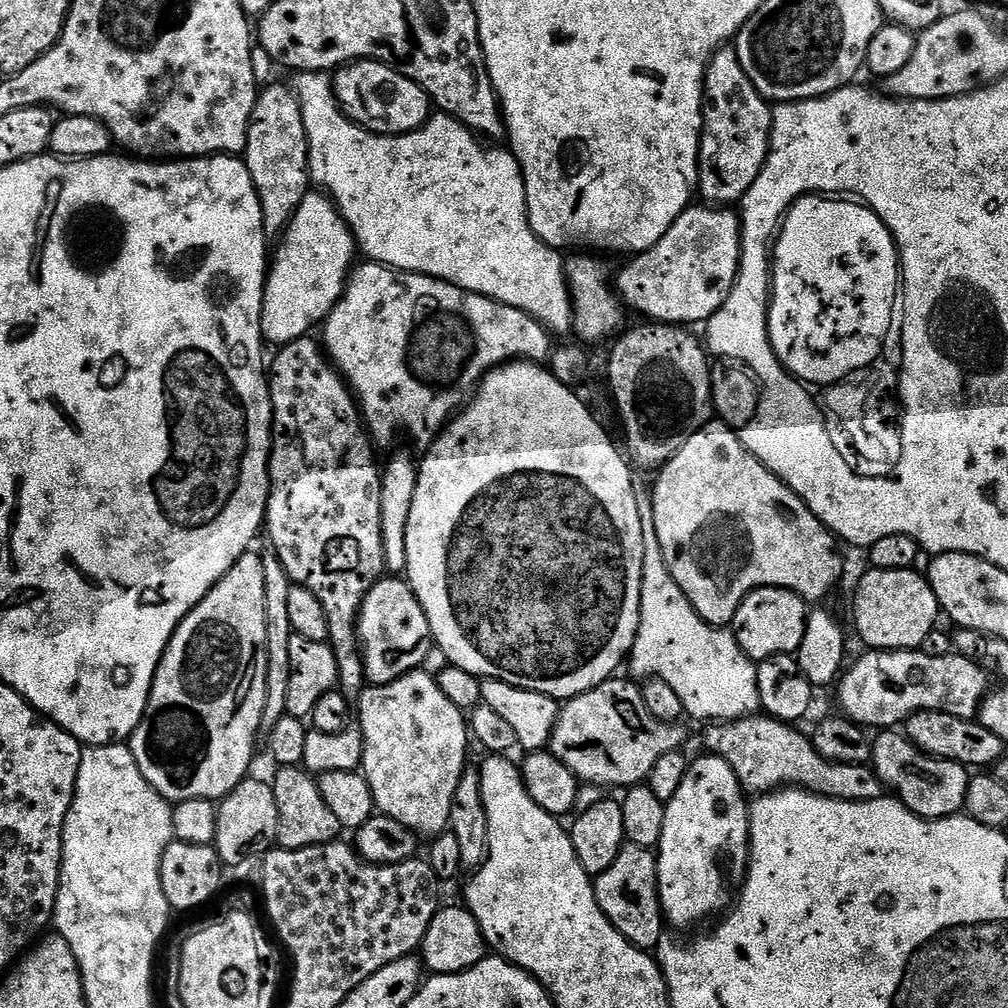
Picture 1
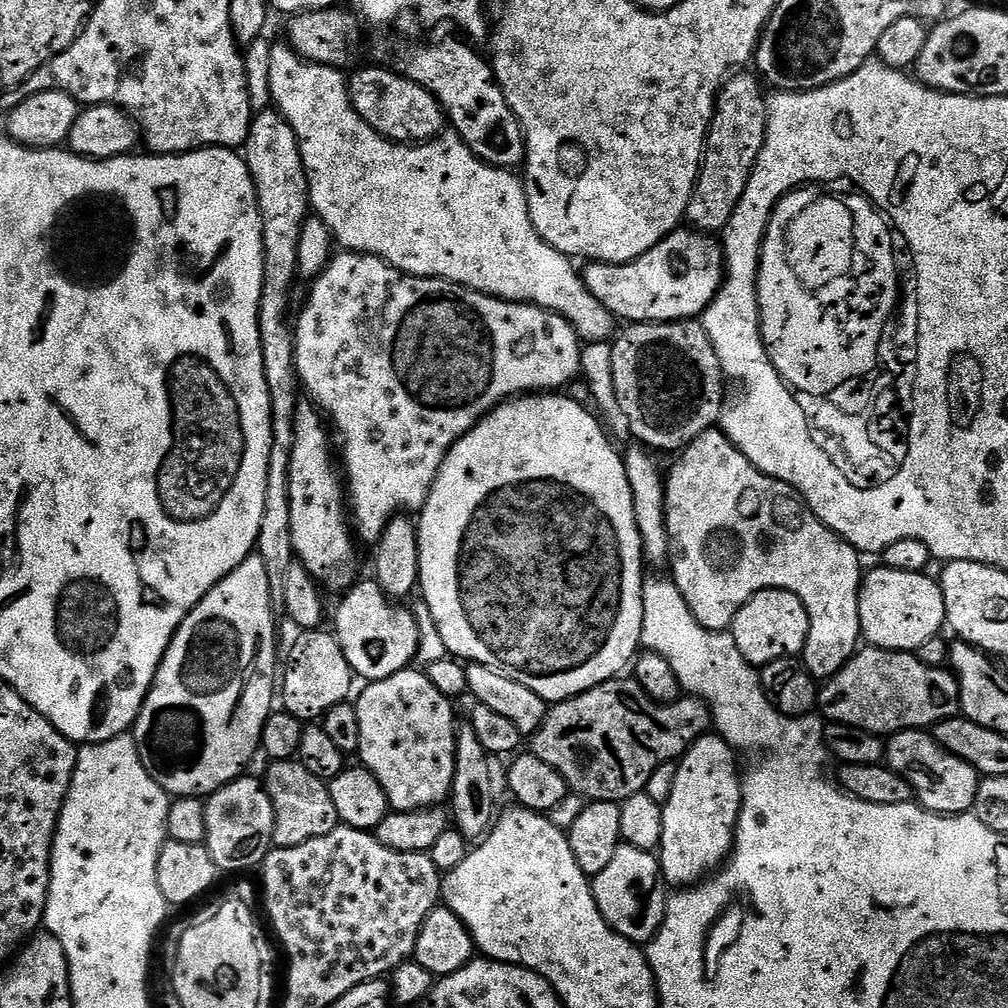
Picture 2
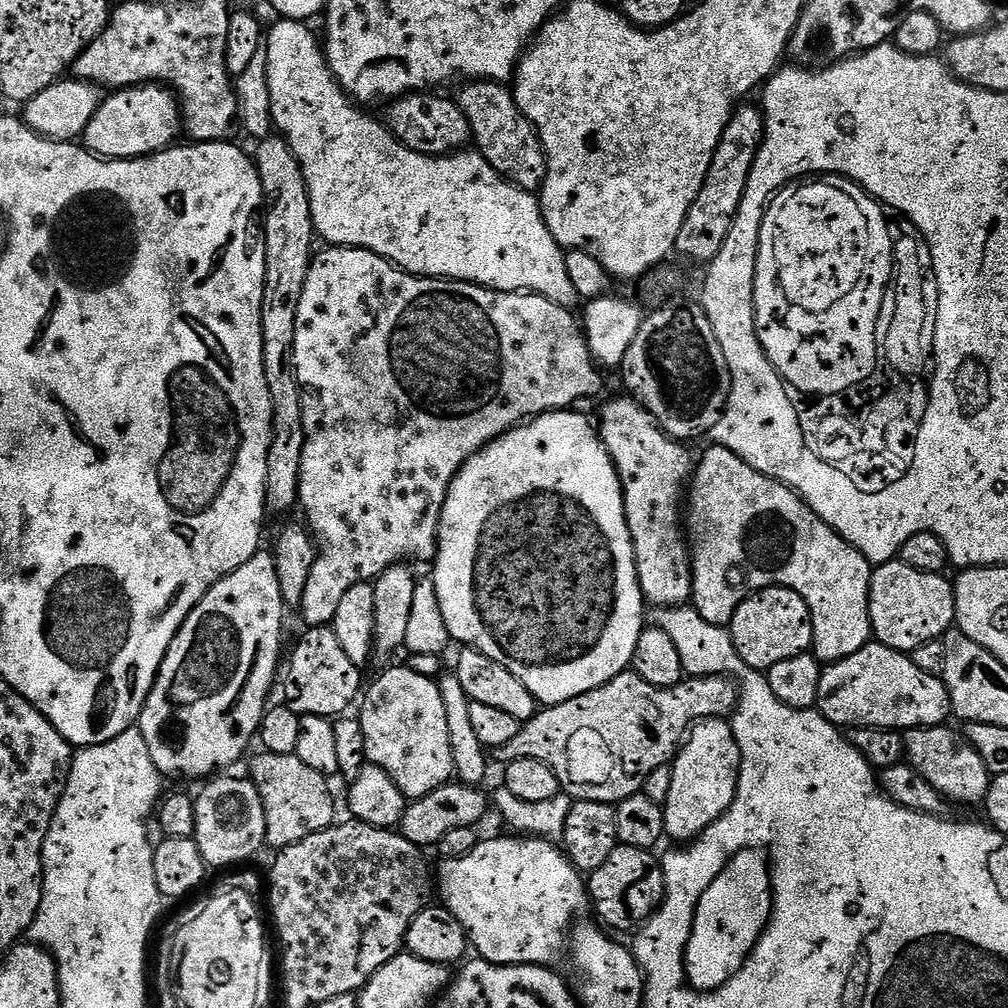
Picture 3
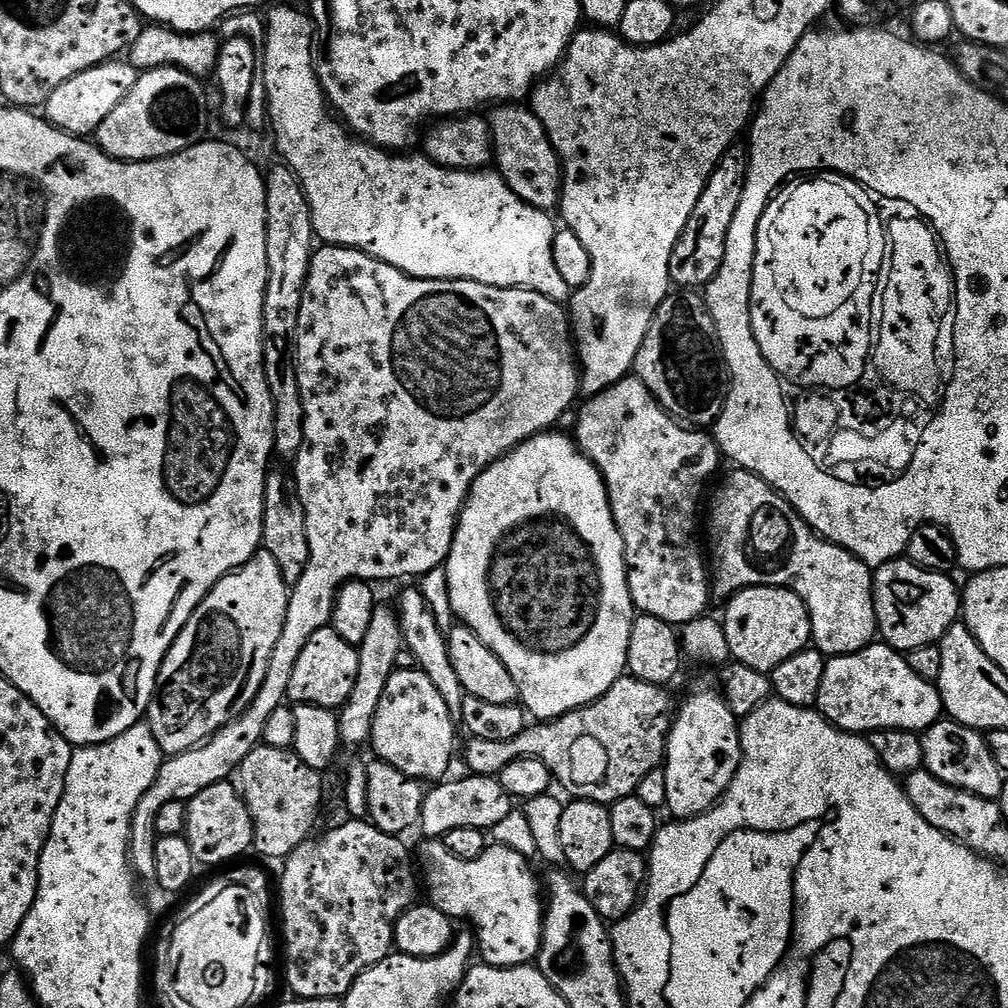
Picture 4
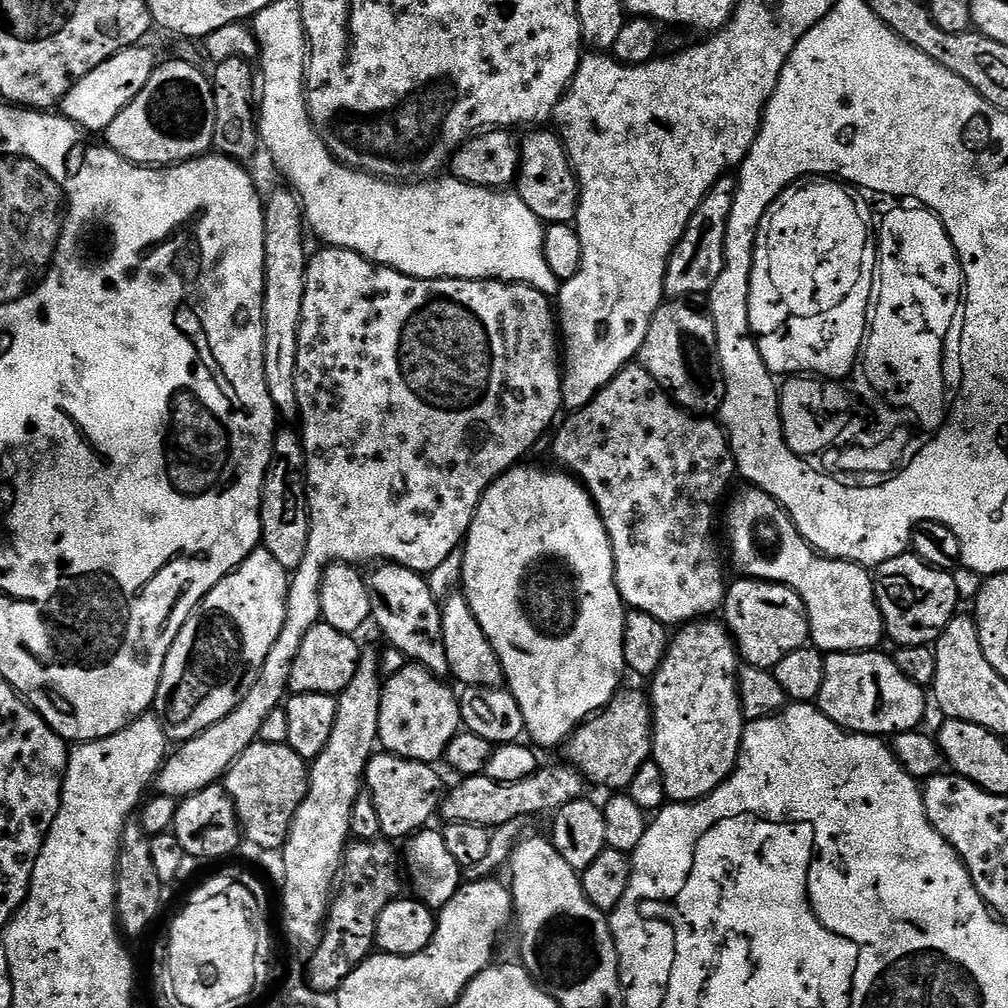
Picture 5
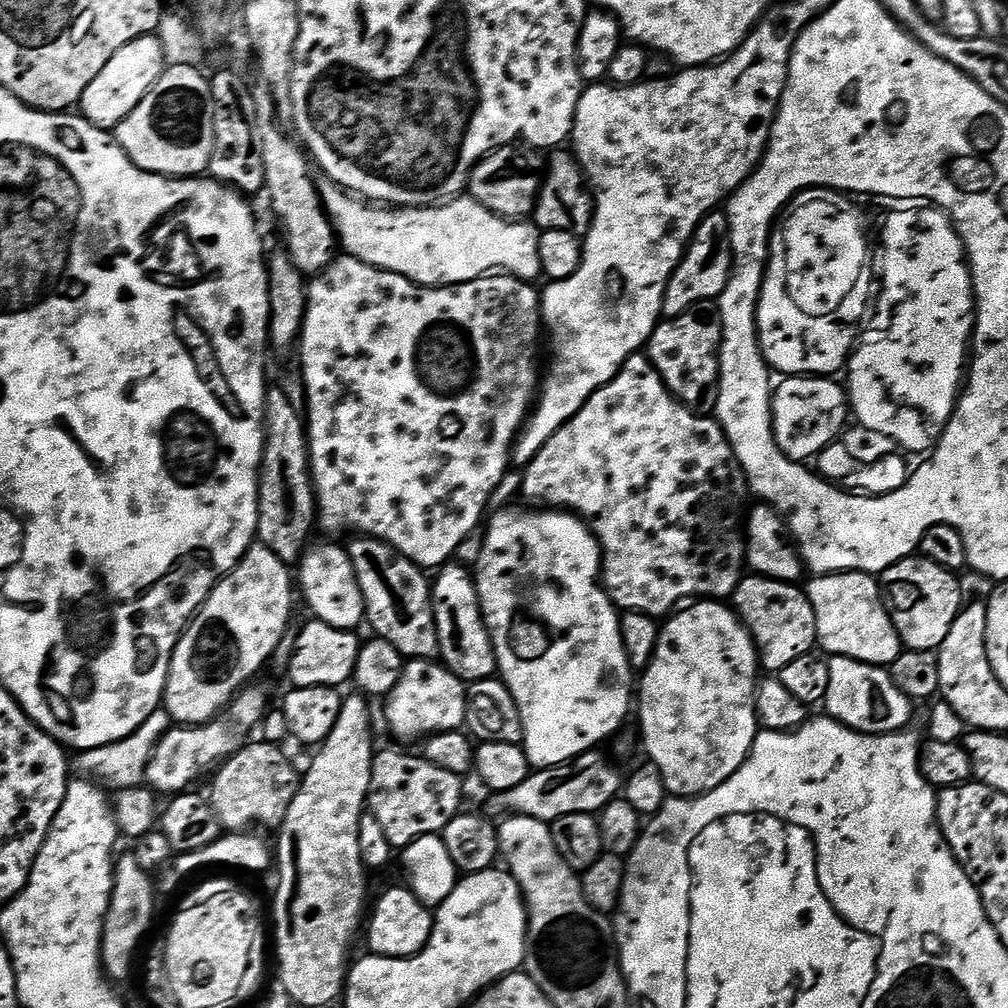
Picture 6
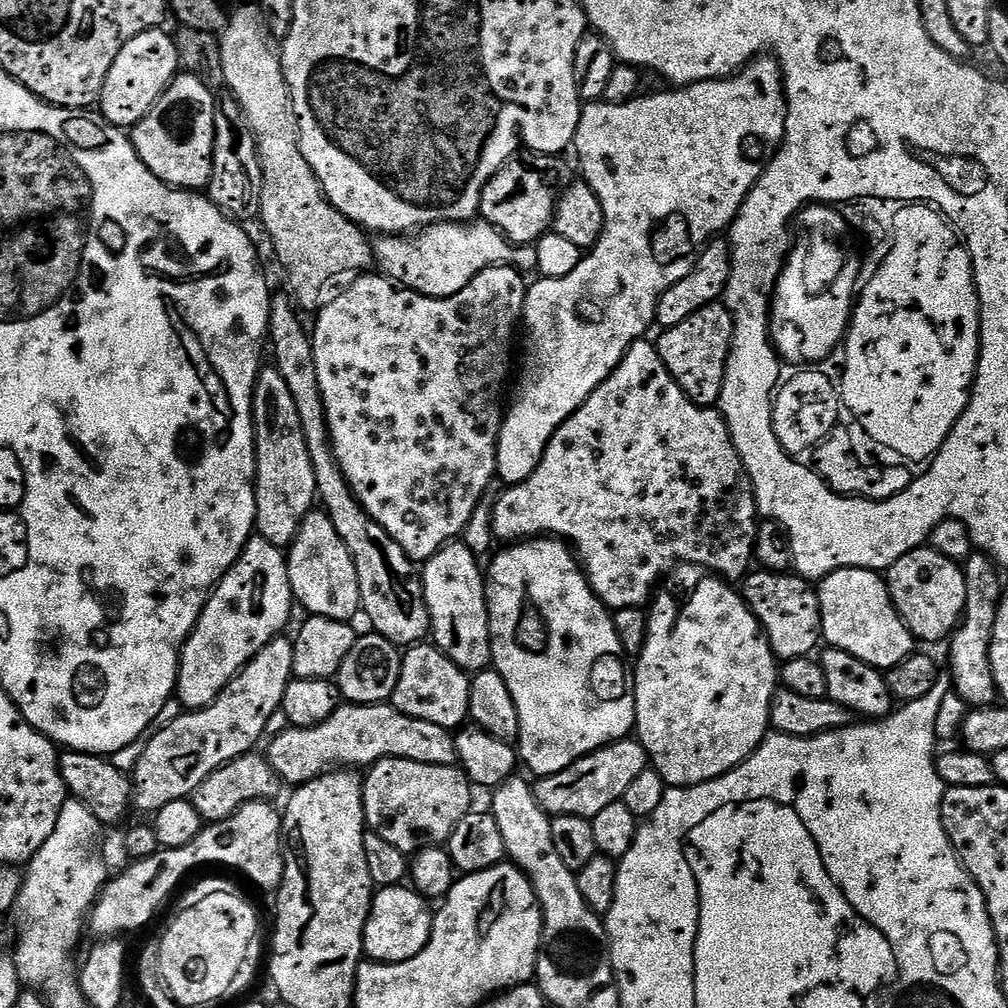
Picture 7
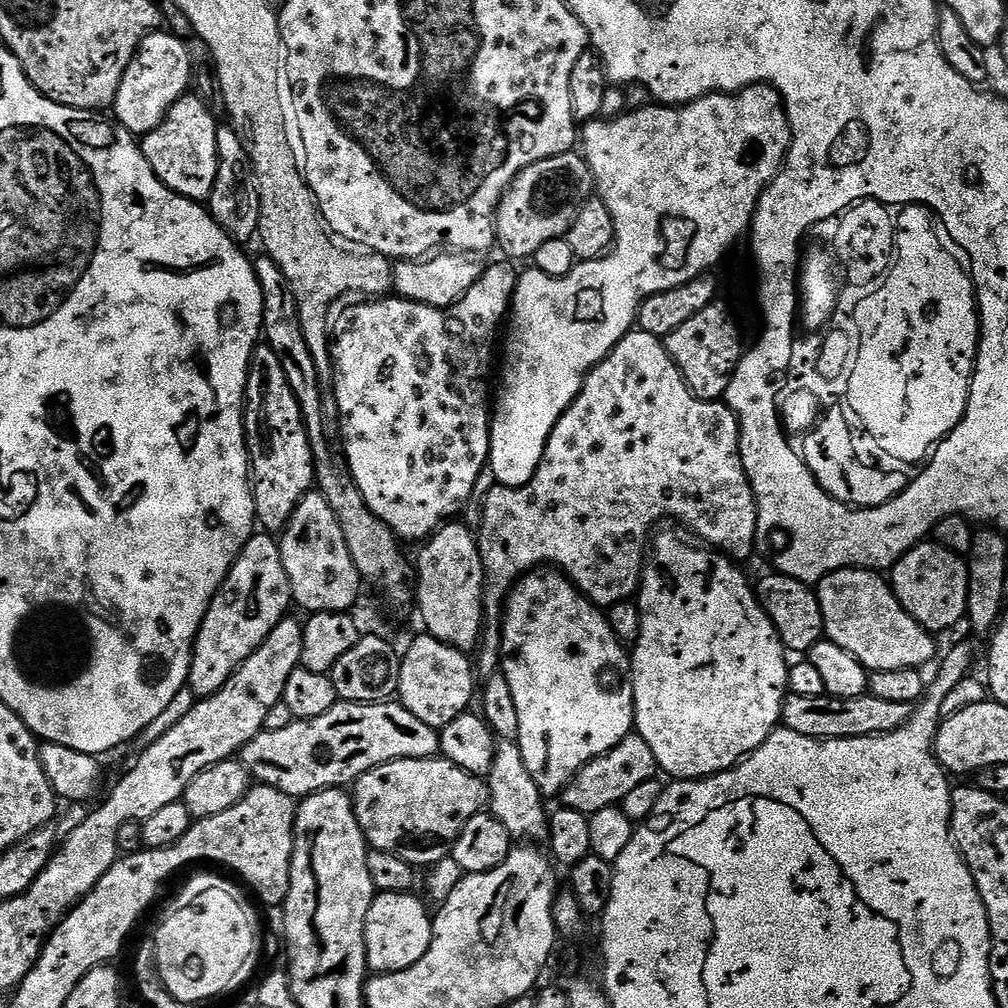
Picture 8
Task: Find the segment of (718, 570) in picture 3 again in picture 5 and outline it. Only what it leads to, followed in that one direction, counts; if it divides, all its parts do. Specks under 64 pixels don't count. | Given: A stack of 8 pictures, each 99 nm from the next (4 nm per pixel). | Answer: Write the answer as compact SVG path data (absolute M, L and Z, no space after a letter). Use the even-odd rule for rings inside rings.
M749 487L748 492L732 504L728 512L728 540L732 543L730 560L741 568L745 577L754 580L768 580L771 584L785 584L802 598L808 607L810 640L825 654L833 652L866 652L881 647L880 639L885 639L886 629L880 607L876 601L874 576L865 565L852 564L849 560L833 560L831 556L821 556L812 545L802 538L800 526L788 517L788 511L770 494L760 488Z

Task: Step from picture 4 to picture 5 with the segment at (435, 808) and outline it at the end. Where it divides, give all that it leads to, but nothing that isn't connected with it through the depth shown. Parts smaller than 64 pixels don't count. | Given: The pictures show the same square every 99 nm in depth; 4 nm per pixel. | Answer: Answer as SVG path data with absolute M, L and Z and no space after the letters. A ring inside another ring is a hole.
M567 763L552 764L549 768L537 767L530 778L513 784L499 784L486 774L465 776L459 781L457 788L447 789L438 809L439 815L453 824L454 822L470 822L489 830L497 830L503 824L512 824L519 816L540 816L543 812L555 813L557 808L568 804L571 800L581 799L585 795L586 781L575 768Z

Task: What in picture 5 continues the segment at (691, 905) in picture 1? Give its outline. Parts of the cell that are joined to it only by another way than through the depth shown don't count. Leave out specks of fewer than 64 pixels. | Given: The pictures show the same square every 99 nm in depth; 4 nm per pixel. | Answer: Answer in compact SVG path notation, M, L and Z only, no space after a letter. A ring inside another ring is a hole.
M701 618L683 625L677 631L680 633L671 637L668 655L650 680L653 727L651 759L662 770L668 800L678 804L691 804L709 796L732 775L740 758L740 743L746 727L738 683L742 661L727 627L720 622L715 624L716 622L712 618Z

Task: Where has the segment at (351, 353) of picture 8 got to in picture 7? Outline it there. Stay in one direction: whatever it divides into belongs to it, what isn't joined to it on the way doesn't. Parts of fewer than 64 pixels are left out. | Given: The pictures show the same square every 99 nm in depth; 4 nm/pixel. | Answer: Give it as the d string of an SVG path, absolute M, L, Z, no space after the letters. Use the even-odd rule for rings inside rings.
M512 266L487 268L478 273L462 290L452 296L423 296L409 288L397 286L383 274L360 274L345 292L340 292L328 305L315 313L316 325L311 325L310 335L314 350L314 366L318 369L318 386L322 390L322 402L326 406L328 433L332 439L332 453L338 466L358 498L360 505L370 514L398 546L414 562L428 560L438 554L445 544L453 543L470 522L487 486L496 476L496 443L500 437L502 408L500 395L508 380L508 363L512 360L512 339L517 339L518 329L524 319L524 303L528 297L529 285Z

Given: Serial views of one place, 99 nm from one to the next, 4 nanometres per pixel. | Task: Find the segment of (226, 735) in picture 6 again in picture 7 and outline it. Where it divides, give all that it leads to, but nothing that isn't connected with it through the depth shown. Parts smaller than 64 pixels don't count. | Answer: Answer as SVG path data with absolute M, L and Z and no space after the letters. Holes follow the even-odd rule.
M286 638L272 640L259 654L248 663L229 684L221 690L218 698L210 706L185 711L166 730L155 733L149 739L146 750L142 750L142 758L138 758L130 779L134 785L134 804L138 809L155 814L166 806L166 802L187 800L214 770L228 764L234 758L249 755L259 740L265 739L264 731L270 714L281 711L286 686L294 679L292 667L294 666L294 650L292 640Z

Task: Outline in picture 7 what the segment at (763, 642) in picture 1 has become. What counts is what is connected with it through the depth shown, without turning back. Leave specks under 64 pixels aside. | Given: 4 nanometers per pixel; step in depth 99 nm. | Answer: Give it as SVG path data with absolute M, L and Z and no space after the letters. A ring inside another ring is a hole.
M753 571L743 581L742 595L744 601L748 604L749 610L758 618L760 628L764 631L764 637L770 642L772 653L781 661L793 660L799 656L811 657L815 653L812 651L815 650L816 643L819 645L822 640L820 630L820 597L817 589L804 577L795 574L783 576L780 572L755 572Z

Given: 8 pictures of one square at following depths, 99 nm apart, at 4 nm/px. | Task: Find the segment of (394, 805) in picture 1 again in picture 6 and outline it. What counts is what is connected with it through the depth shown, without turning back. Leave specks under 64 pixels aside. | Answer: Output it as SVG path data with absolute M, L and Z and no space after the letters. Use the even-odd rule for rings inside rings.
M412 658L403 665L401 677L383 701L384 716L389 730L400 738L427 738L437 732L454 732L465 727L467 697L465 681L459 680L443 663Z

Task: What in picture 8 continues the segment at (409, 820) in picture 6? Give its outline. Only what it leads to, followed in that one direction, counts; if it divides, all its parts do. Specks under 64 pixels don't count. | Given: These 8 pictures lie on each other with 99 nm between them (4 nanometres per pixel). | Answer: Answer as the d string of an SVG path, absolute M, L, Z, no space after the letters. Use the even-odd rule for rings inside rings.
M406 758L362 773L350 795L358 826L372 848L386 850L386 854L394 854L413 866L431 866L451 857L462 826L485 811L488 785L481 777L443 758Z

